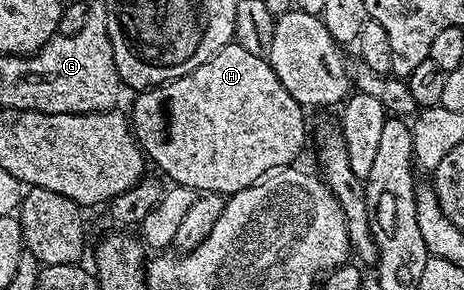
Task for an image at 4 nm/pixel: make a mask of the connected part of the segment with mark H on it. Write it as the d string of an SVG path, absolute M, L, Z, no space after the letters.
M234 44L221 48L221 52L217 52L209 60L205 60L205 64L201 64L201 68L197 68L180 78L175 78L171 82L164 82L162 86L153 86L150 90L142 91L136 98L139 99L136 100L131 114L129 113L129 125L134 133L135 141L143 149L144 155L150 161L152 158L159 165L160 172L165 177L172 178L170 181L174 185L188 186L204 194L230 196L249 188L253 183L266 178L268 174L274 171L290 167L294 163L291 161L302 152L303 141L306 138L308 141L309 138L309 126L307 130L307 122L303 119L304 107L300 106L297 100L293 100L293 96L289 96L289 92L285 92L285 84L281 84L277 72L273 72L271 63L267 61L263 54L245 52L245 48Z

